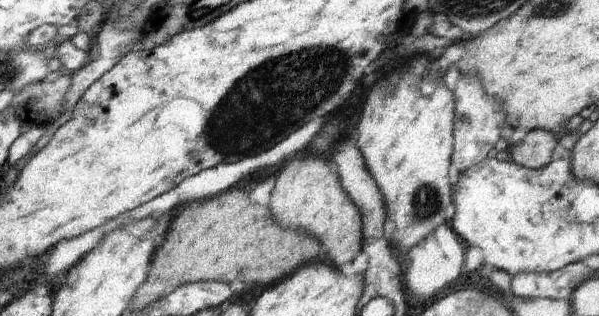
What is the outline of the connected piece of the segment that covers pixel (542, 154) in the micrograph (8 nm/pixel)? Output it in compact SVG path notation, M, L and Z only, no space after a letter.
M544 129L529 130L523 139L509 143L507 160L534 170L545 167L551 161L556 140Z

